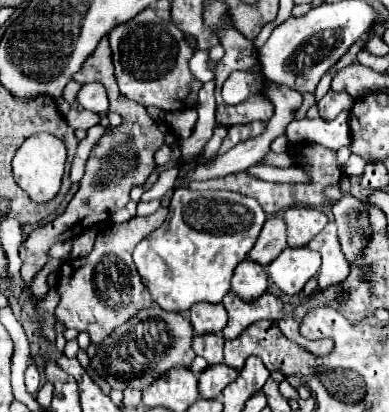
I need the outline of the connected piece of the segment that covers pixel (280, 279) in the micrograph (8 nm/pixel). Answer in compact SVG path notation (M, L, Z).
M287 248L269 264L269 278L289 296L299 294L305 282L319 272L321 254L311 248Z

